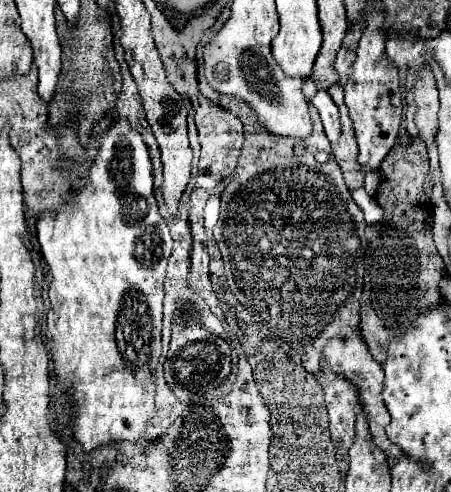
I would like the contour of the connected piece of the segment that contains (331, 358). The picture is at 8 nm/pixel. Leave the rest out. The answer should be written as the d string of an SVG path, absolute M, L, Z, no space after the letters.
M344 327L336 337L332 337L328 341L328 345L324 347L324 359L326 363L330 365L330 369L340 375L342 379L348 379L352 381L352 385L358 387L358 397L368 413L368 423L370 423L370 433L374 437L374 443L386 453L388 459L400 459L402 457L402 451L400 447L396 447L388 437L386 437L386 425L390 423L390 415L388 415L388 409L384 407L384 401L380 397L380 391L382 391L382 379L384 379L384 371L382 371L382 365L368 353L368 347L364 343L364 339L360 337L360 331L356 327Z

